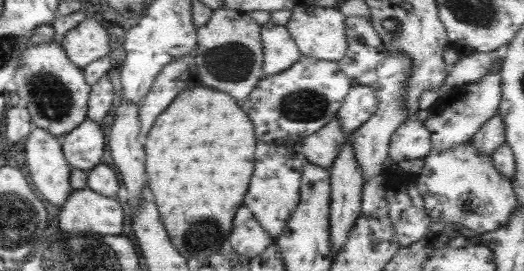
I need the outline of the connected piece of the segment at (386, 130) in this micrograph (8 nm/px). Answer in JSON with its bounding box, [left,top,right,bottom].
[336,16,411,182]

